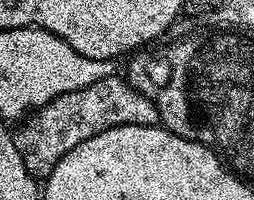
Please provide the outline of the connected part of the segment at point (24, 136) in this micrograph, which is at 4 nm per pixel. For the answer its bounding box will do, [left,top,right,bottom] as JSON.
[16,73,160,177]

